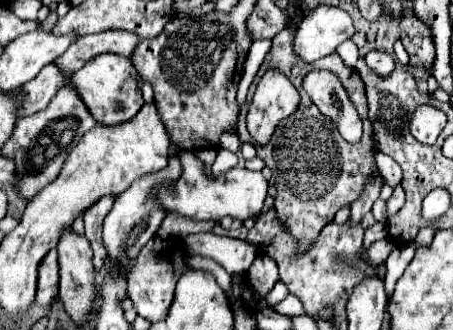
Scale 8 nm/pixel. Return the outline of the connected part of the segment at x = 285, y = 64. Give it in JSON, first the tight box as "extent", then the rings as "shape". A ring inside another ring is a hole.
{"extent":[238,24,374,252],"shape":[[[298,24],[288,26],[286,30],[282,30],[274,38],[274,46],[272,46],[270,54],[266,56],[264,64],[260,66],[256,78],[252,80],[250,90],[248,90],[248,98],[244,102],[244,108],[240,110],[240,116],[238,116],[238,138],[242,142],[250,142],[252,140],[250,134],[246,132],[246,110],[248,110],[246,106],[250,104],[252,94],[256,90],[256,84],[262,78],[264,70],[276,68],[276,70],[284,72],[284,76],[298,88],[298,92],[302,96],[300,108],[276,128],[276,132],[274,132],[274,136],[270,138],[268,144],[256,148],[256,154],[266,162],[266,166],[272,170],[272,176],[276,178],[276,190],[278,190],[278,194],[276,194],[274,208],[276,208],[278,220],[286,226],[286,230],[290,234],[294,234],[294,238],[298,238],[298,250],[304,252],[304,250],[308,250],[308,248],[314,246],[318,234],[322,232],[322,228],[328,222],[332,222],[334,214],[342,206],[352,204],[360,196],[360,192],[364,190],[366,180],[370,180],[370,174],[374,170],[374,154],[372,154],[372,122],[368,120],[368,102],[366,102],[364,82],[362,82],[360,74],[356,70],[344,66],[344,62],[338,58],[338,54],[335,52],[322,58],[316,64],[306,64],[306,62],[294,58],[292,38],[294,38],[296,28],[298,28]],[[321,62],[323,68],[330,70],[332,74],[336,74],[340,78],[344,90],[348,92],[350,102],[358,110],[358,116],[360,116],[360,120],[364,124],[362,138],[356,144],[346,142],[336,132],[334,124],[326,116],[322,116],[318,112],[318,108],[314,106],[314,102],[302,90],[304,76],[310,70],[318,68]]]}

